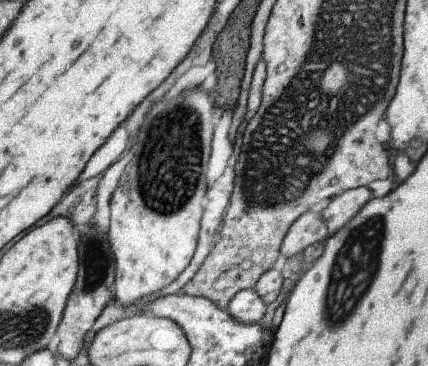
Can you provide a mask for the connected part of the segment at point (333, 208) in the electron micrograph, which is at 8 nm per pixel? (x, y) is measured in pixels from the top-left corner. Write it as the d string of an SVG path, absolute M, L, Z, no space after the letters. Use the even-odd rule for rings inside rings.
M366 186L333 194L320 211L319 218L326 227L327 236L339 231L371 199Z

